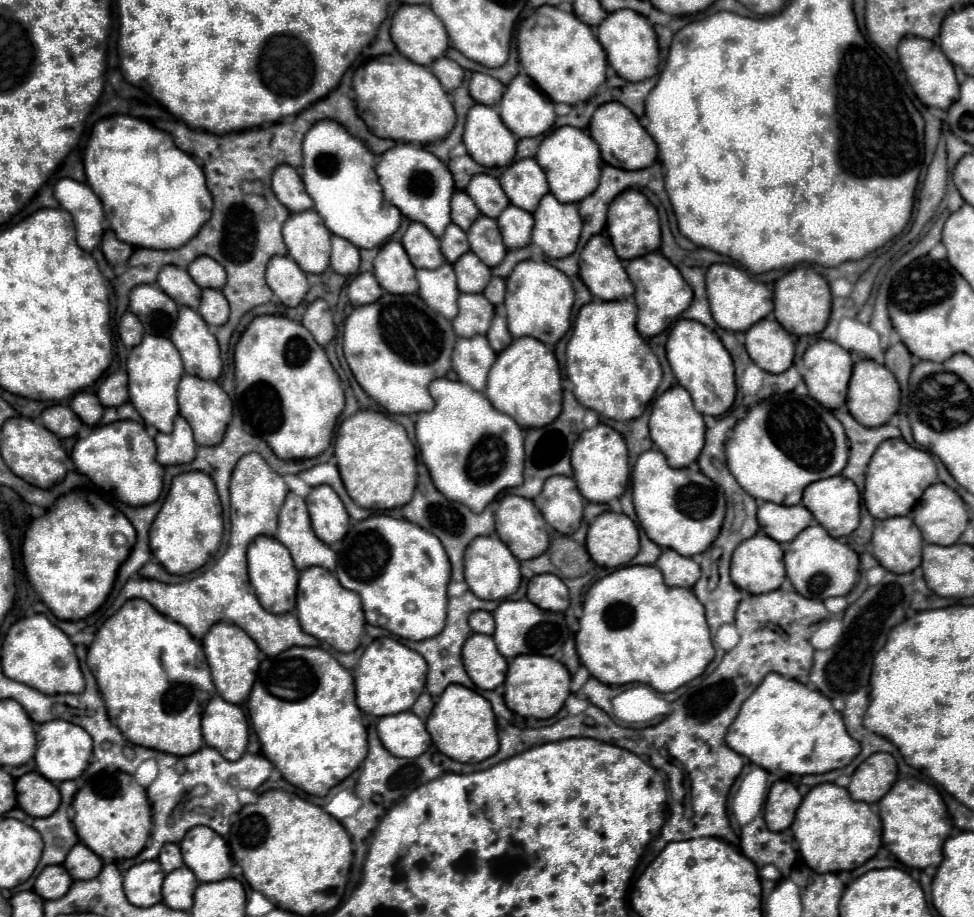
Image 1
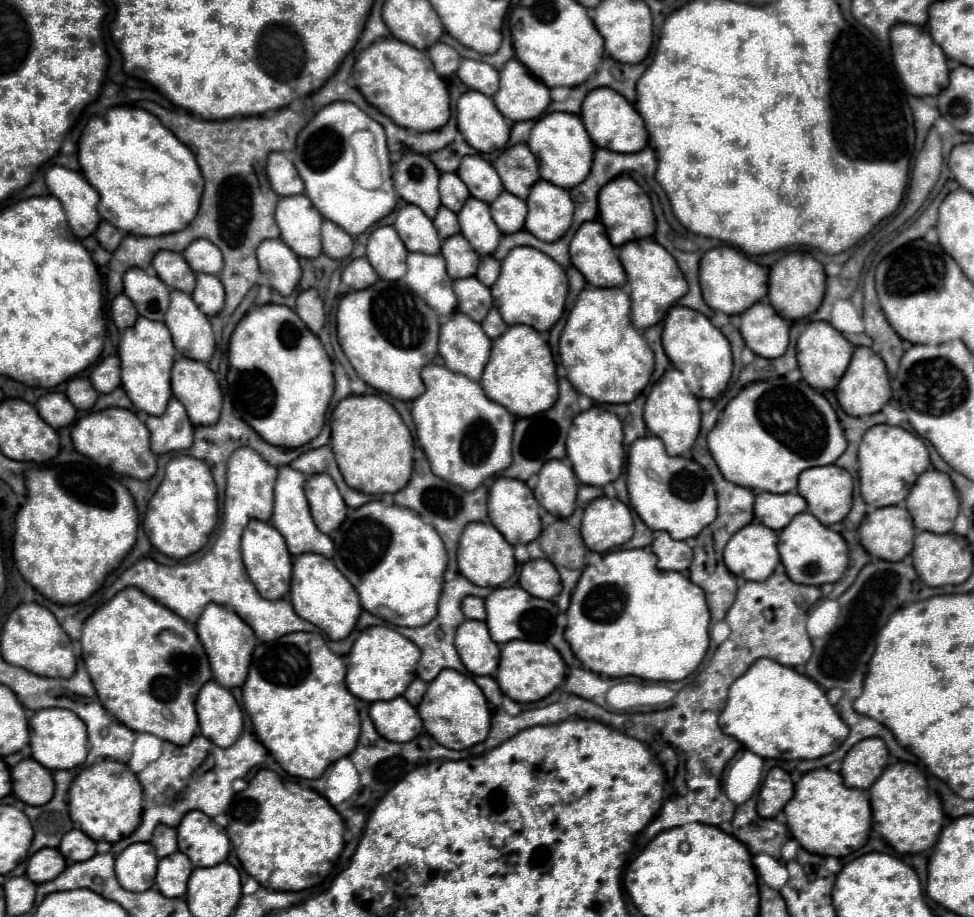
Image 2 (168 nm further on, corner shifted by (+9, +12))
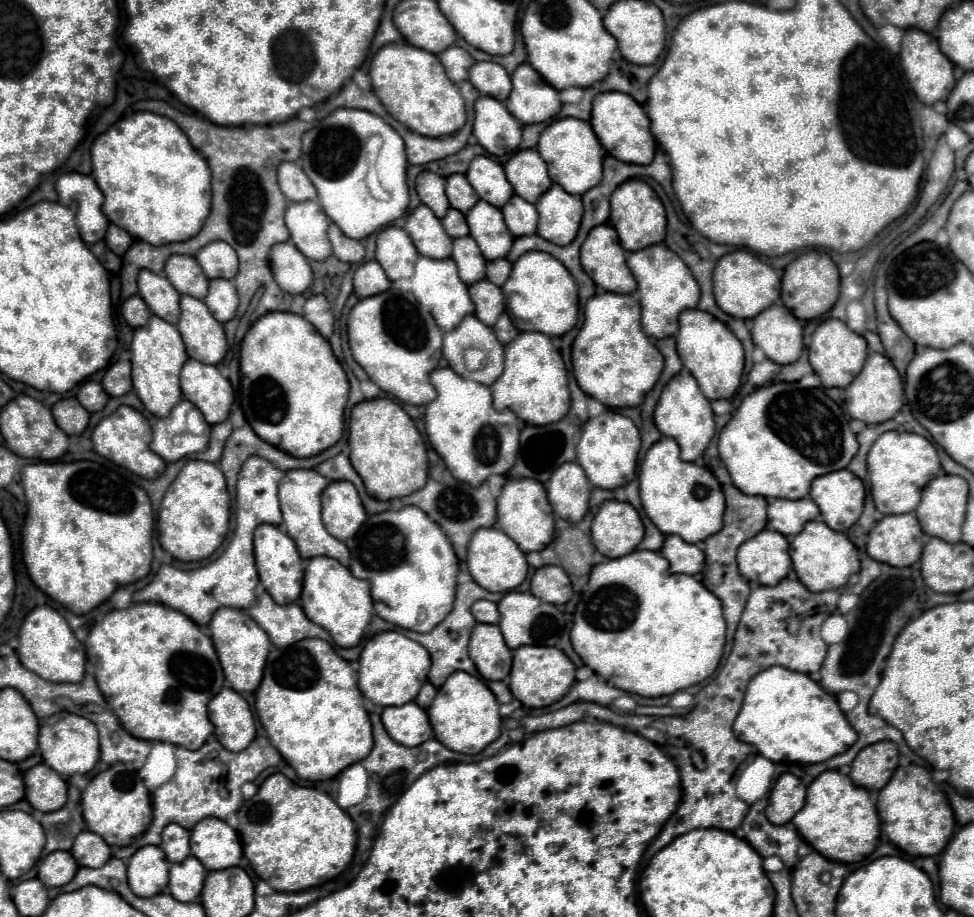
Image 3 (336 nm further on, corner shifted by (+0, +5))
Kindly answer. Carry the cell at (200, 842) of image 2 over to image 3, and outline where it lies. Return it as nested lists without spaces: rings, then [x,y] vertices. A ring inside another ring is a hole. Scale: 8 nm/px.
[[[216,817],[202,819],[192,829],[190,847],[192,855],[196,855],[210,871],[236,867],[242,857],[242,843],[238,833],[226,821]]]

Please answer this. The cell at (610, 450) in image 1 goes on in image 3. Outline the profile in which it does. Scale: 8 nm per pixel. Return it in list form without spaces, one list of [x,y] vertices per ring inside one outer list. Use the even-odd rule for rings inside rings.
[[[606,409],[594,419],[588,419],[582,427],[582,435],[576,447],[578,463],[584,467],[592,485],[600,489],[616,489],[630,483],[636,475],[636,461],[640,451],[640,433],[632,419],[614,409]]]

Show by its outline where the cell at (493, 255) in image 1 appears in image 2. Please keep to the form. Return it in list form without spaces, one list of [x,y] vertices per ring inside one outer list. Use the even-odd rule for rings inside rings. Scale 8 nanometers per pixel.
[[[469,198],[457,218],[461,224],[461,234],[469,240],[475,252],[479,252],[481,256],[489,256],[495,252],[501,232],[491,218],[487,202]]]

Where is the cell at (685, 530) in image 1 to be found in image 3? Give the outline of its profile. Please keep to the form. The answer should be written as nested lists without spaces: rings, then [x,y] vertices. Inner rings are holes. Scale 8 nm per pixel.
[[[672,437],[654,443],[639,468],[639,493],[646,515],[664,535],[680,535],[686,543],[700,543],[722,527],[724,493],[718,479],[706,467],[680,459],[680,447]]]

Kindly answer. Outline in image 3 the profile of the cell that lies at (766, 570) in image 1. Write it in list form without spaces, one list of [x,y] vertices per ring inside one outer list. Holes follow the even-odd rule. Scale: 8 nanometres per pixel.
[[[764,529],[738,547],[740,573],[758,585],[776,585],[790,571],[788,539],[778,531]]]

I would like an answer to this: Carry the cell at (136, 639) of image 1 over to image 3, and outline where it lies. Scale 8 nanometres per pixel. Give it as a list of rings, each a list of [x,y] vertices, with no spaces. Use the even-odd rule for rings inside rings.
[[[154,602],[136,603],[128,609],[114,609],[102,621],[91,626],[84,645],[87,663],[90,668],[94,667],[98,687],[108,707],[132,737],[200,749],[214,733],[206,707],[210,697],[224,687],[224,675],[212,639],[184,613]]]

